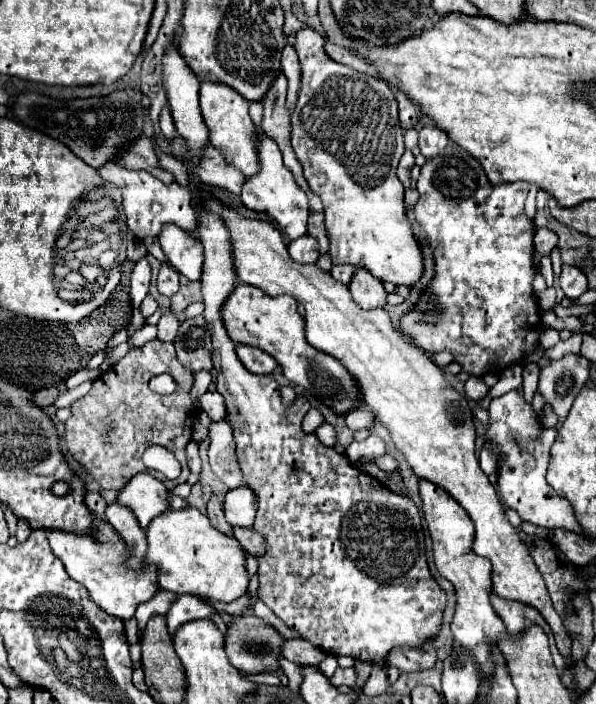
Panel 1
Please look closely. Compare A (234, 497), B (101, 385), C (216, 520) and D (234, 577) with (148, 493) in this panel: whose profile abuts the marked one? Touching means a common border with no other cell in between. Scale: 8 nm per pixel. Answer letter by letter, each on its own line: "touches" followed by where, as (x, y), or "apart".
A: apart
B: touches (151, 475)
C: apart
D: touches (156, 516)

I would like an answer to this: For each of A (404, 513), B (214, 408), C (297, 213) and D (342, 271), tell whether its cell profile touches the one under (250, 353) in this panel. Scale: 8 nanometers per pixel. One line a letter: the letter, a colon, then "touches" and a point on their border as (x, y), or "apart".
A: touches (245, 366)
B: apart
C: apart
D: apart

